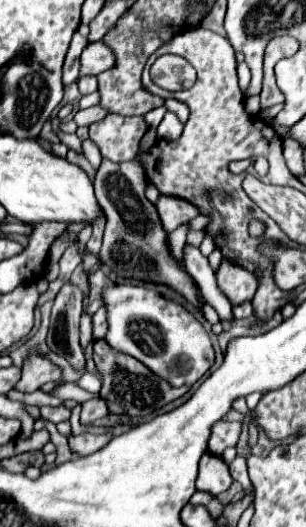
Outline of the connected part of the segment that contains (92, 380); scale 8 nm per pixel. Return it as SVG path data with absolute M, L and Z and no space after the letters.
M86 371L86 373L80 377L78 385L80 385L84 391L88 391L88 393L98 393L98 391L100 391L100 377Z

